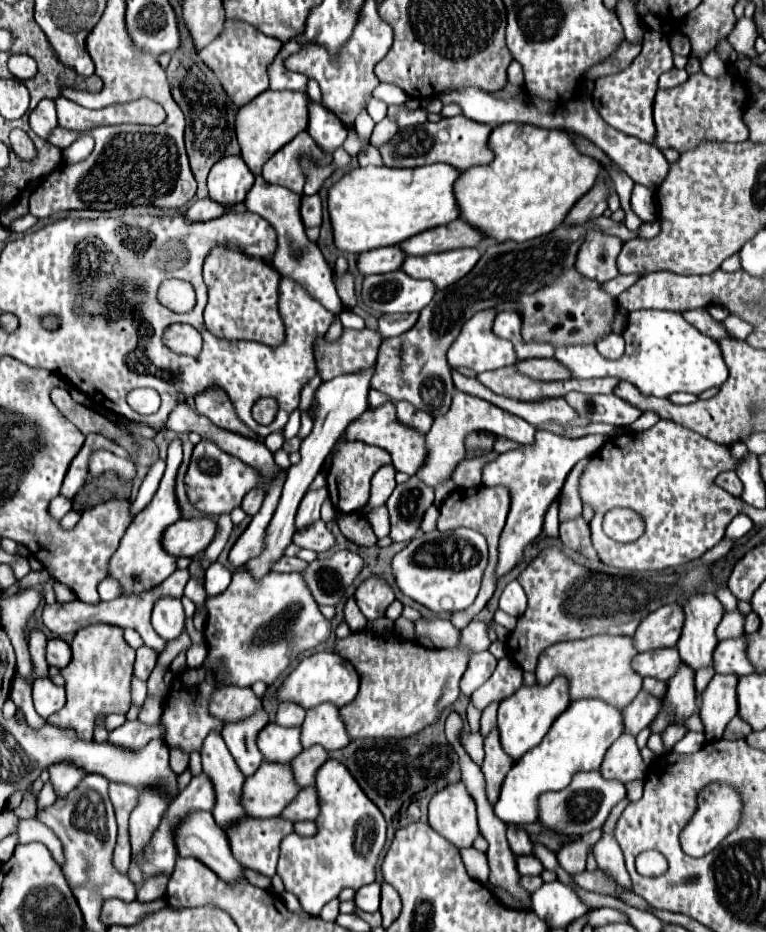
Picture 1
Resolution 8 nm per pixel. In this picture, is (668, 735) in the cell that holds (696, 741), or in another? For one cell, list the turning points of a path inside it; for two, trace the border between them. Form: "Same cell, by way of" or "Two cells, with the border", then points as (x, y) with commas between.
Two cells, with the border (671, 750), (681, 739), (683, 739), (683, 737), (685, 737), (685, 735), (689, 731)

